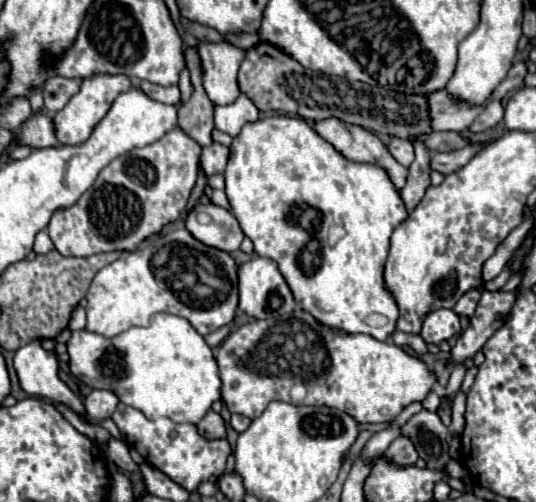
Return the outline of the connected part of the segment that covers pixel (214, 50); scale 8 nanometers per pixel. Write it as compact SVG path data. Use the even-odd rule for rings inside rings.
M198 39L196 49L200 55L202 83L210 101L216 105L232 103L240 95L236 73L246 57L246 51L226 39L218 43Z

